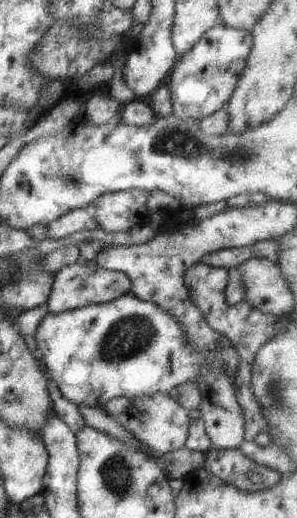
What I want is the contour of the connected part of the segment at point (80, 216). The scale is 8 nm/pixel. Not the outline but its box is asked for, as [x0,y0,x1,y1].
[26,208,99,241]

